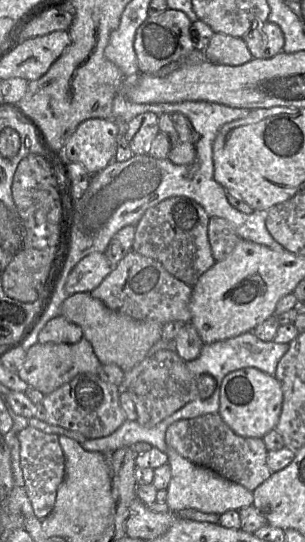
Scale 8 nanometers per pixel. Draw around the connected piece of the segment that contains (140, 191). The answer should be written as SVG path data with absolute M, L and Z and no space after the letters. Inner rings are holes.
M124 76L123 86L113 100L113 118L129 122L144 112L154 112L157 115L181 113L189 119L198 134L198 140L194 145L196 159L189 165L176 165L168 158L156 159L147 154L135 154L123 162L113 160L105 169L92 175L88 188L77 200L74 208L69 255L58 281L66 279L68 273L91 253L105 253L112 237L124 226L136 225L148 208L177 196L194 200L203 207L210 218L227 220L243 240L267 246L274 251L285 250L268 232L265 225L266 212L239 212L228 203L226 190L213 177L212 151L218 131L227 123L247 117L251 111L207 101L134 103L126 97L124 91L136 82L137 76Z

